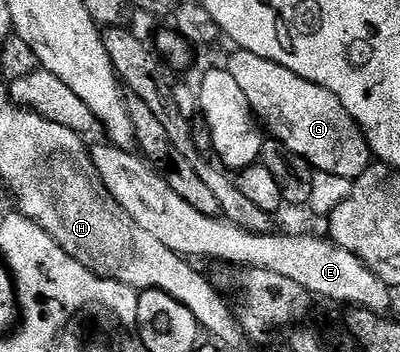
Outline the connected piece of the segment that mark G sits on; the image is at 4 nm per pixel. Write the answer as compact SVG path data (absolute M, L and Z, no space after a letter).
M235 49L234 55L227 62L224 62L224 69L236 80L236 85L244 92L248 98L248 104L254 110L254 116L264 127L265 133L271 139L284 148L296 152L315 171L330 174L332 177L342 177L356 179L372 164L370 146L366 142L366 137L362 135L362 129L350 113L342 107L340 100L328 88L320 88L300 76L296 72L288 72L280 64L272 60L264 60L247 50Z

